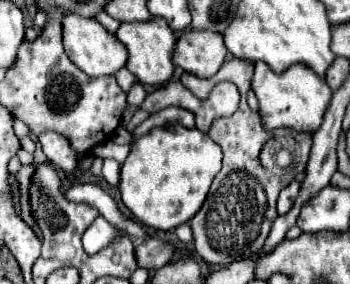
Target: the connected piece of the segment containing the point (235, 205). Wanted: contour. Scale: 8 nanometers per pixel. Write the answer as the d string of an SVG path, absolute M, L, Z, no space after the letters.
M231 59L231 61L223 63L221 69L211 78L202 79L197 75L191 75L191 73L183 73L179 79L185 87L189 87L189 91L200 99L206 99L211 89L221 80L235 83L239 87L239 93L241 93L241 107L231 117L223 117L223 119L213 121L213 125L209 129L209 137L213 137L213 141L217 141L223 149L223 169L213 179L213 185L209 189L209 197L205 199L205 205L195 213L195 217L191 221L195 251L207 263L217 265L217 267L227 267L233 261L243 261L243 259L251 257L253 253L257 253L265 245L265 239L273 227L273 221L277 219L275 201L277 201L281 189L285 185L289 185L289 181L295 179L295 173L305 171L307 161L309 161L311 143L313 143L313 133L291 131L289 135L297 141L293 167L289 171L285 171L283 175L267 173L261 167L261 163L259 163L261 147L265 145L265 141L279 135L279 129L277 131L265 131L261 115L253 113L249 109L249 105L247 105L247 91L249 89L247 87L249 87L251 75L253 75L251 61Z

